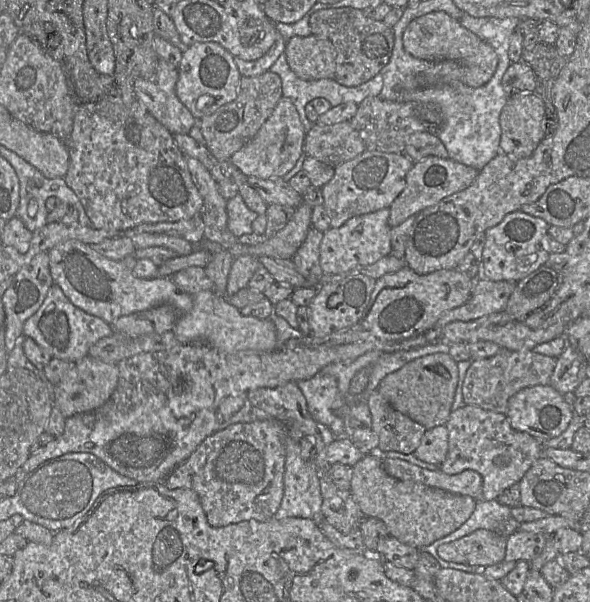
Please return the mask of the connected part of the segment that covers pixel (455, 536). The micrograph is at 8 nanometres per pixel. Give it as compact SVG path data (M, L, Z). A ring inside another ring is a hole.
M497 499L491 501L477 501L476 507L468 518L457 530L425 546L421 552L431 554L440 564L441 568L455 569L466 573L483 574L488 566L471 566L447 562L439 557L438 548L440 545L448 544L467 536L479 529L495 532L501 536L509 537L517 532L521 523L517 522L511 515L511 508L500 504Z

